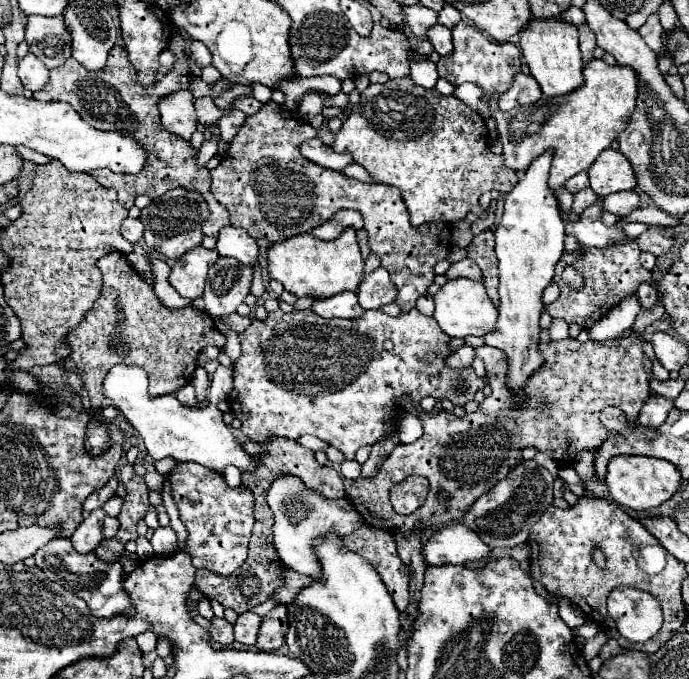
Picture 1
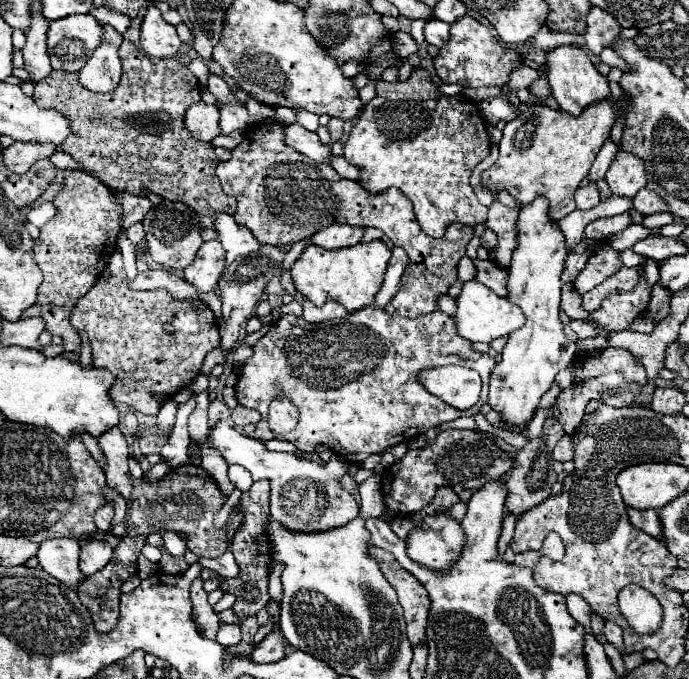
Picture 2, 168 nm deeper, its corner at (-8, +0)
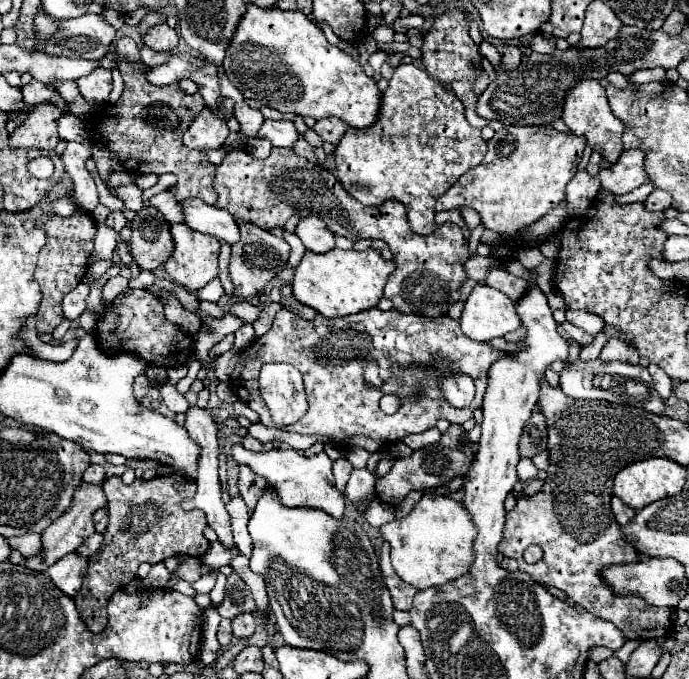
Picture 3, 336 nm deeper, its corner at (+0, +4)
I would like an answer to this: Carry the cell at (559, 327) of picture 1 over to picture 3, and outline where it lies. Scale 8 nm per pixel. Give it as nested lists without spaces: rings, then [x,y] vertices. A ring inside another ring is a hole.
[[[567,311],[567,321],[581,327],[589,335],[597,335],[603,329],[603,319],[595,317],[595,313],[583,313],[583,311]]]

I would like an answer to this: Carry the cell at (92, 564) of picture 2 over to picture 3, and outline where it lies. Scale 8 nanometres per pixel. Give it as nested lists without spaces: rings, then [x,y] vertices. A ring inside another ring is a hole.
[[[71,553],[71,555],[59,559],[55,565],[51,565],[47,575],[55,583],[55,587],[59,587],[67,597],[73,599],[77,595],[77,591],[81,589],[85,571],[87,571],[87,559]]]

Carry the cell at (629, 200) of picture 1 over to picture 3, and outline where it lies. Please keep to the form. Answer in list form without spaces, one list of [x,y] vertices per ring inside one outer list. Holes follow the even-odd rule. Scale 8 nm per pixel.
[[[655,189],[655,191],[647,197],[645,207],[647,207],[649,211],[665,211],[665,209],[671,207],[671,201],[673,201],[671,193],[661,191],[661,189]]]

